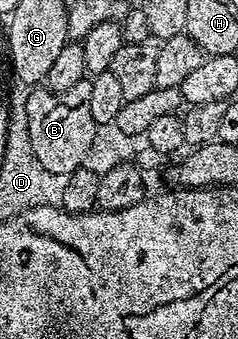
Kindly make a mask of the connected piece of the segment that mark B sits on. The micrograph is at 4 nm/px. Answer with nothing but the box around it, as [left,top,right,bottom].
[29,79,97,172]

